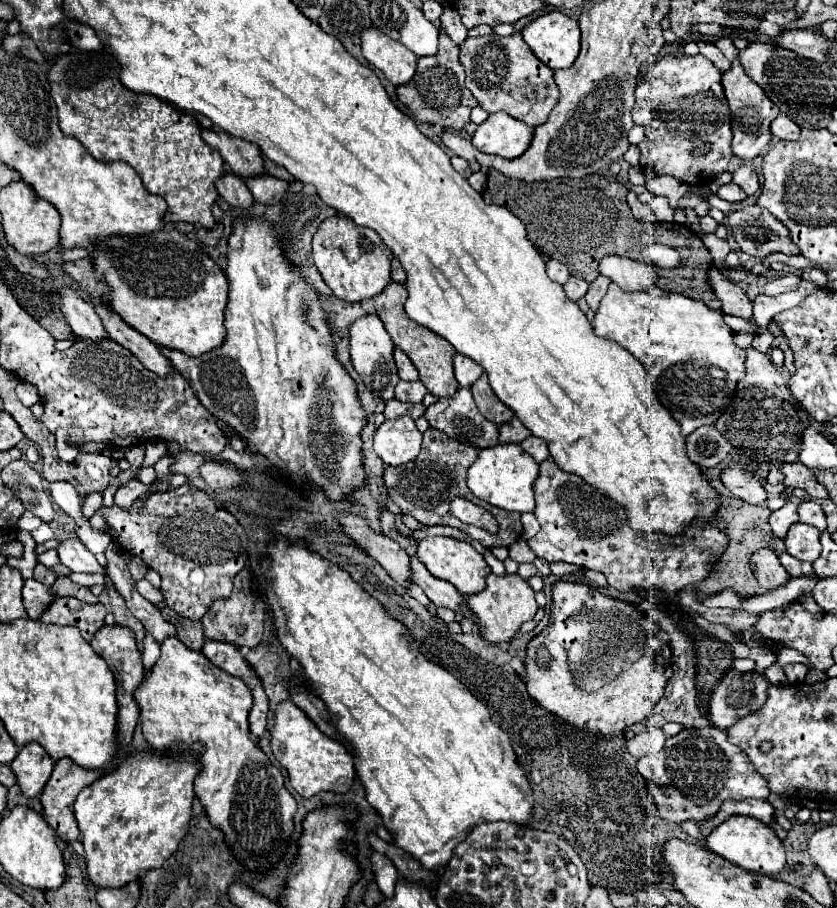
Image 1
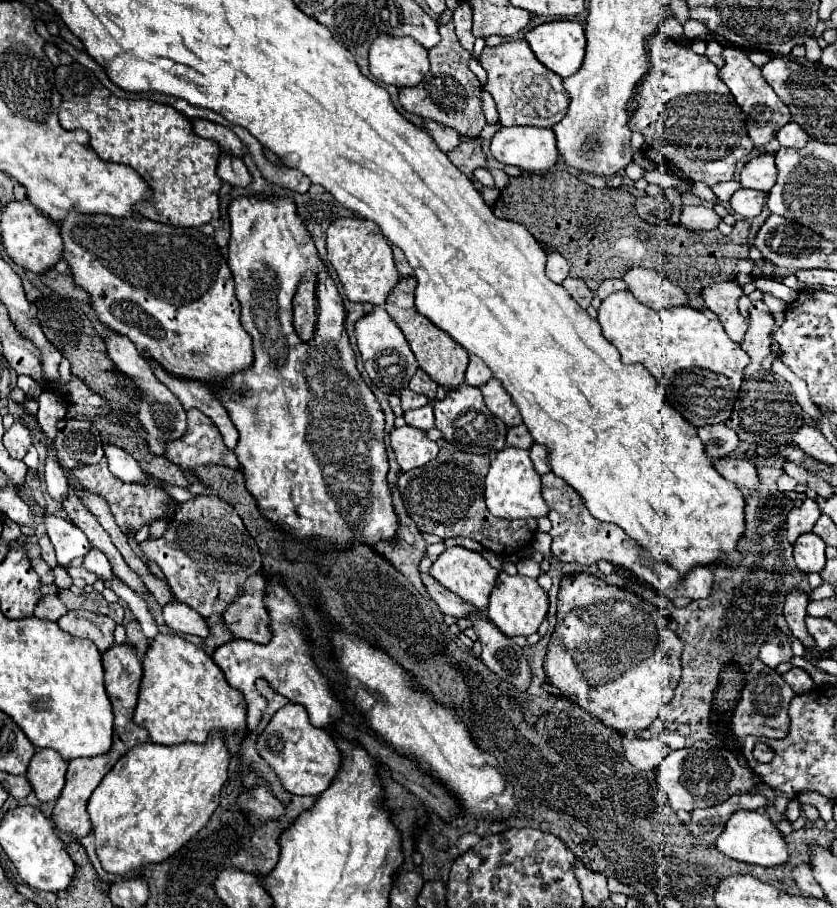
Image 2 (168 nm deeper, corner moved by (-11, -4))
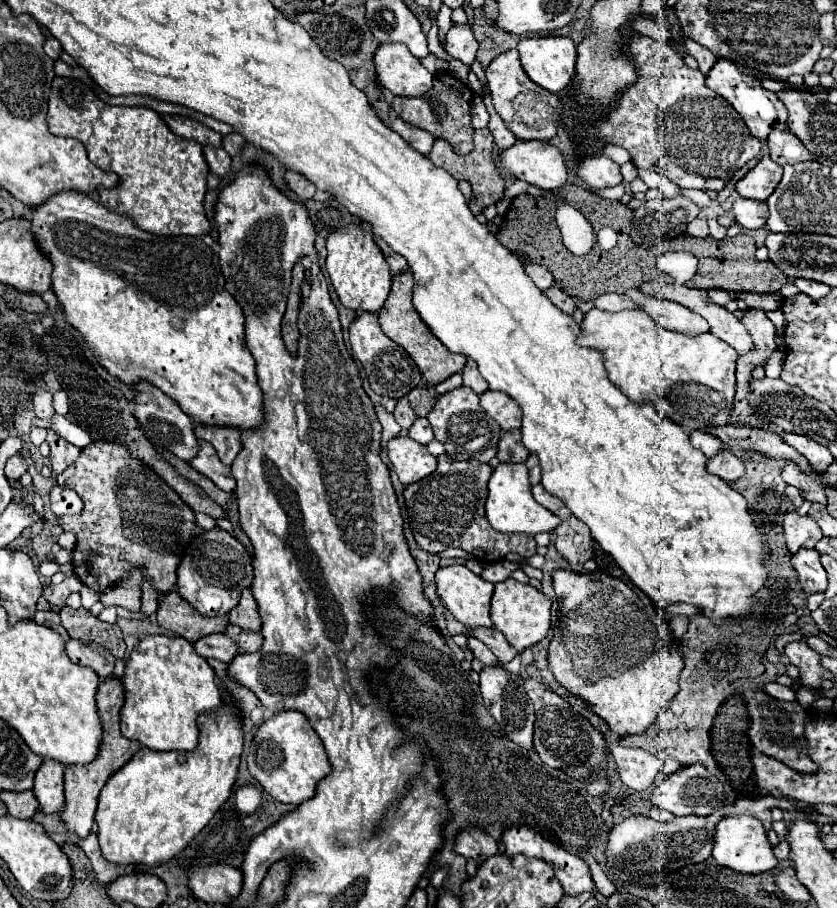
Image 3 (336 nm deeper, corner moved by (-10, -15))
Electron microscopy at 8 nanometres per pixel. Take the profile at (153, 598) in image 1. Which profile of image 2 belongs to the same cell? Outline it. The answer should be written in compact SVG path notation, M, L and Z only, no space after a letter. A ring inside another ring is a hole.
M176 599L166 603L164 621L174 631L182 631L182 633L188 633L188 635L198 635L198 637L208 635L206 621L202 617L198 617L198 613L194 609L190 609L186 603L180 603Z

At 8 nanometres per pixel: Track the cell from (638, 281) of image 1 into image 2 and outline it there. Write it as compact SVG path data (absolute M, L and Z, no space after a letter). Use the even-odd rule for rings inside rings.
M632 267L626 271L622 277L628 285L628 291L644 305L652 309L666 309L666 307L676 307L676 305L688 305L686 293L656 273L654 269L646 267Z

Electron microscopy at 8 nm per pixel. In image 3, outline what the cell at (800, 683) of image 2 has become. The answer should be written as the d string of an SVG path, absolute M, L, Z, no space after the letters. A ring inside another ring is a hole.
M769 682L769 684L765 684L763 686L763 690L771 696L771 698L775 698L775 700L795 700L795 692L791 690L791 688L785 688L785 686L781 686L781 684L777 684L777 682Z

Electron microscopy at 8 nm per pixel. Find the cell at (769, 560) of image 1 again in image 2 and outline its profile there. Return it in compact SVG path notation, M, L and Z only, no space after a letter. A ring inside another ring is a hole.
M792 589L784 597L782 613L786 617L786 623L788 623L790 631L804 643L806 649L812 649L814 647L814 639L808 635L806 625L804 625L806 607L808 607L808 595L804 591L800 591L800 589Z

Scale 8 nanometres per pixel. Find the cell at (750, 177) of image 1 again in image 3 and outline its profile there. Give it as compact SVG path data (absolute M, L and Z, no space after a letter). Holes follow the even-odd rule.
M763 156L739 182L737 192L741 198L751 200L767 200L777 188L783 176L783 168L775 164L769 156Z

